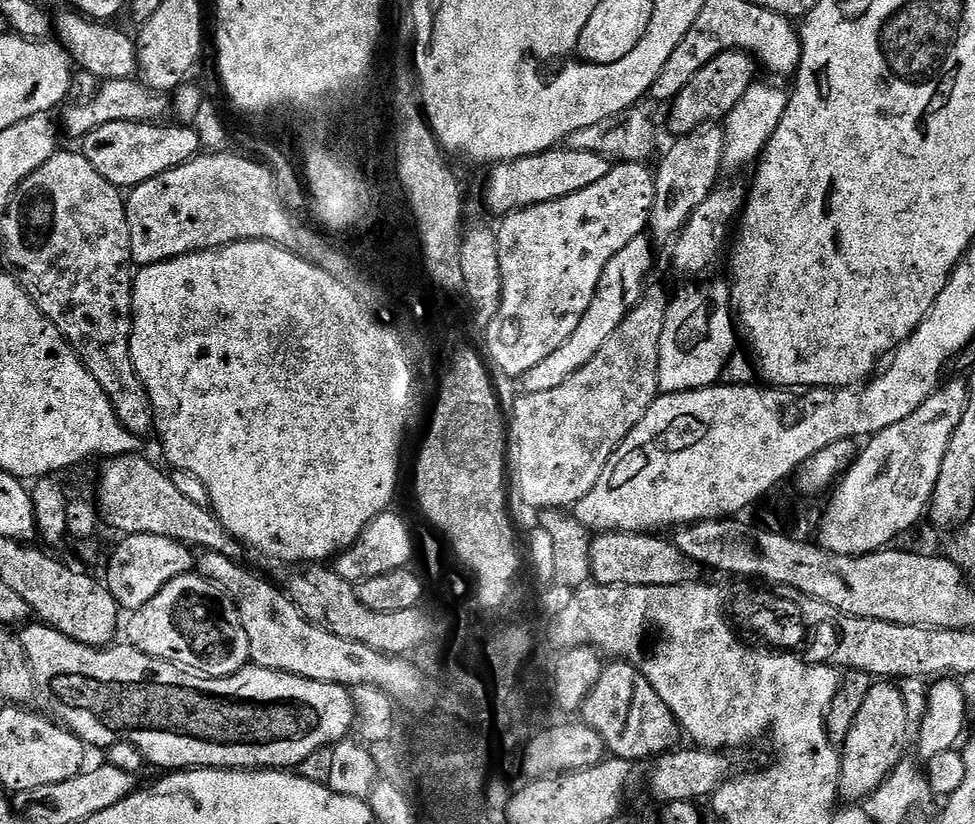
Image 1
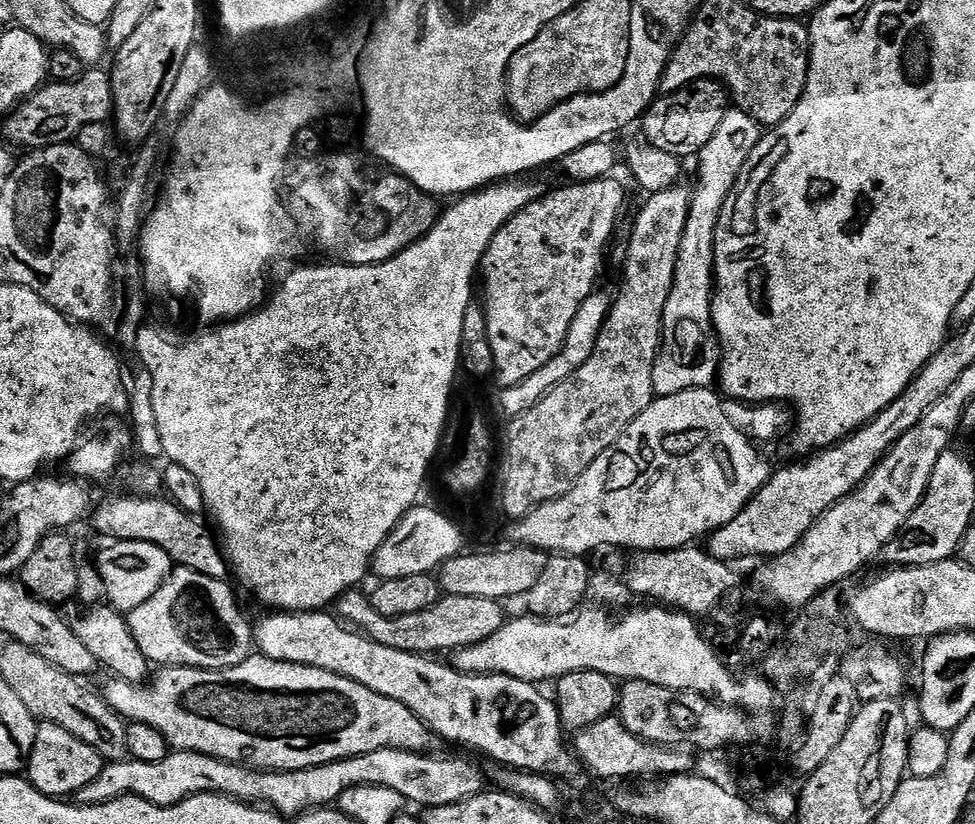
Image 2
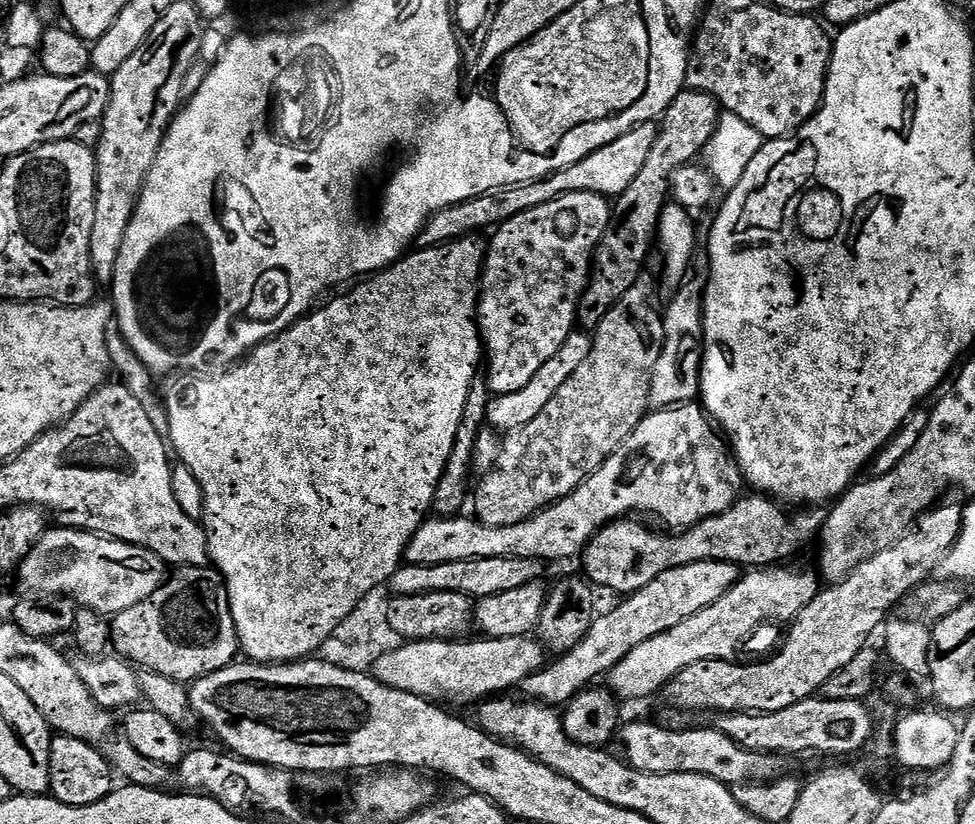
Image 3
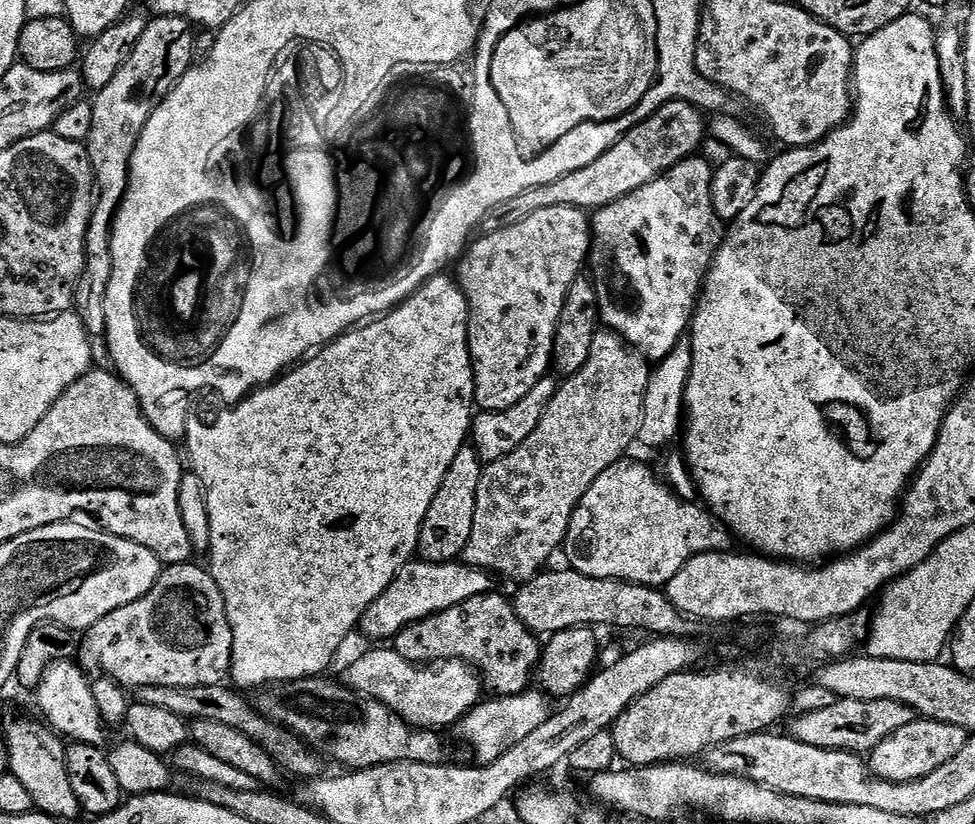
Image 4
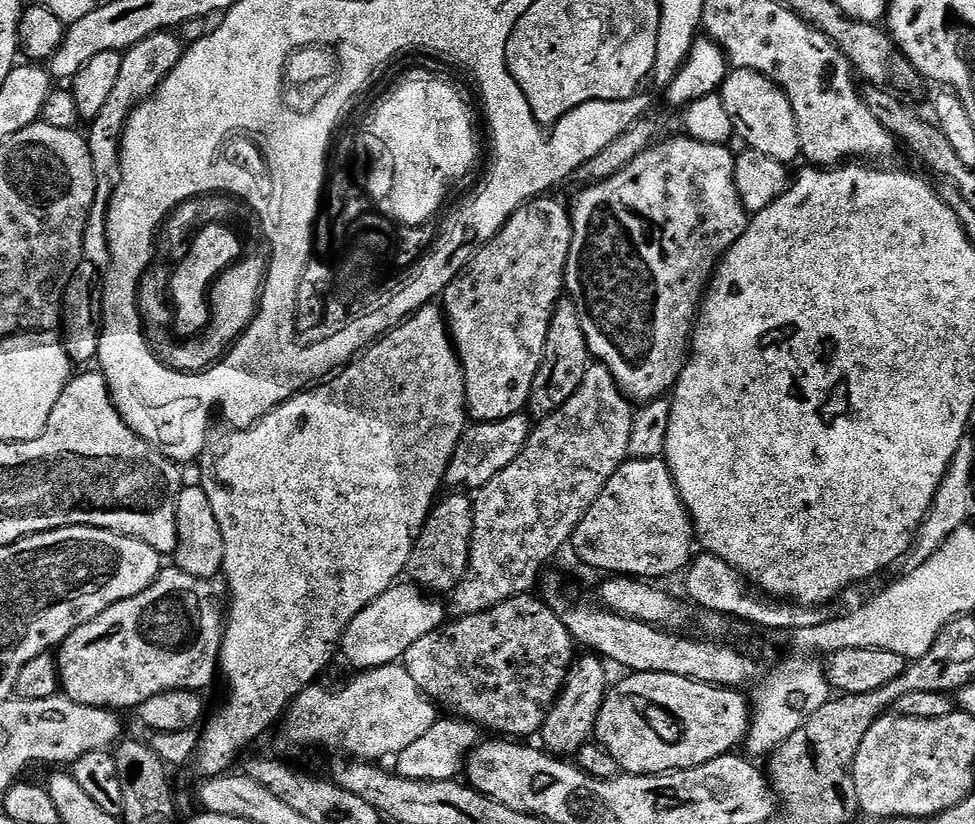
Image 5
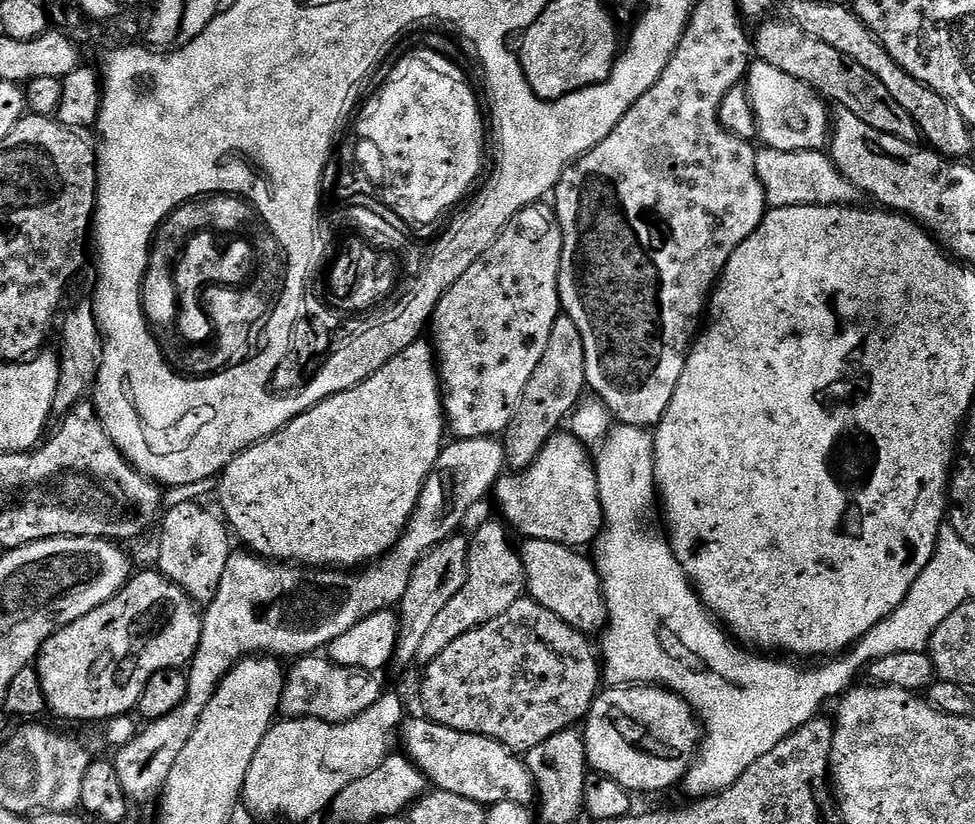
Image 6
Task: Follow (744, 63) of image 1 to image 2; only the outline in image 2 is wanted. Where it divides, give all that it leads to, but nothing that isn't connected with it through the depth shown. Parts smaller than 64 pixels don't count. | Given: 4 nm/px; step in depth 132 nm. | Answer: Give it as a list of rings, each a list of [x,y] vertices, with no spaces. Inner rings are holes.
[[[694,80],[691,87],[665,95],[657,99],[643,117],[643,139],[658,150],[664,150],[679,158],[695,157],[714,138],[722,118],[730,110],[730,97],[727,88],[718,80]]]

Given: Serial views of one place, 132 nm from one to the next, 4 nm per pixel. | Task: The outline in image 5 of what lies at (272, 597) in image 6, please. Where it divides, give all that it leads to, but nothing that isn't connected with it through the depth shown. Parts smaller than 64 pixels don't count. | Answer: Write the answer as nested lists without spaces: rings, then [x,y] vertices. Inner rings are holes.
[[[524,414],[502,418],[498,422],[473,423],[465,427],[464,437],[458,442],[450,458],[450,466],[444,475],[444,484],[452,490],[475,490],[486,486],[486,482],[490,482],[490,478],[498,474],[498,470],[506,470],[506,466],[510,466],[510,462],[518,458],[533,427],[533,421]]]

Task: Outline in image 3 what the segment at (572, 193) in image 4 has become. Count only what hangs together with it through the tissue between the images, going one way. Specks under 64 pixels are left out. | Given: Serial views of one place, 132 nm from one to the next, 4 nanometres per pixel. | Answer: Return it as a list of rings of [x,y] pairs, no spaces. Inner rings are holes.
[[[655,123],[639,124],[614,138],[614,142],[602,146],[602,150],[594,150],[594,154],[582,158],[582,162],[559,168],[556,172],[537,180],[490,190],[478,198],[470,198],[466,202],[458,202],[454,206],[438,210],[421,229],[418,237],[419,247],[430,248],[437,244],[446,244],[449,240],[463,240],[466,236],[481,234],[480,232],[484,231],[487,233],[505,224],[519,212],[534,210],[534,206],[546,206],[546,202],[554,202],[554,198],[571,192],[589,192],[605,198],[621,196],[626,186],[630,186],[630,182],[634,182],[634,178],[642,170],[642,162],[646,162],[646,154],[650,154],[650,146],[654,146],[657,131]]]

